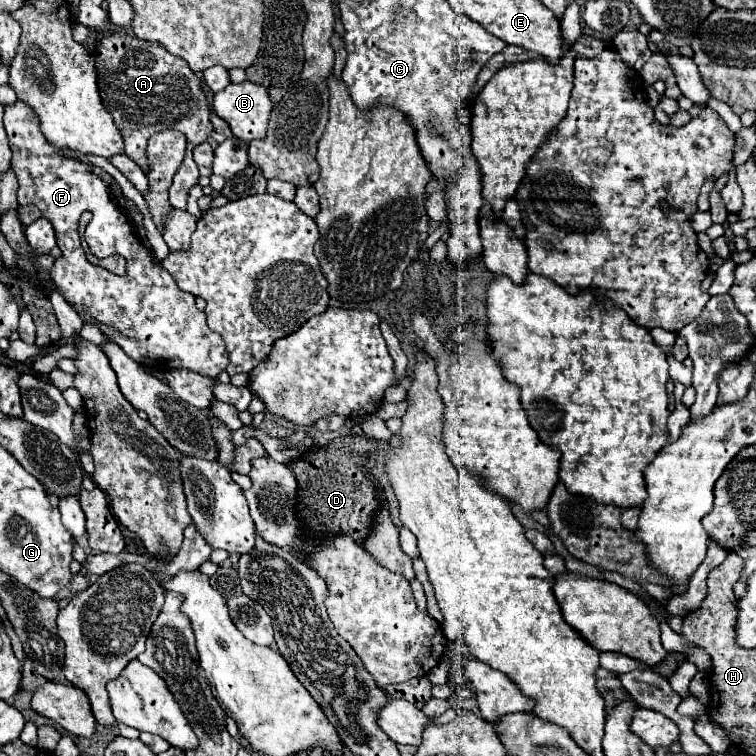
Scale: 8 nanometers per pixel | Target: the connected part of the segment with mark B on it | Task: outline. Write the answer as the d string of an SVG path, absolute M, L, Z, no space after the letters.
M243 81L229 83L223 91L215 93L213 109L221 119L229 123L237 139L249 143L253 139L265 139L273 103L265 87Z

